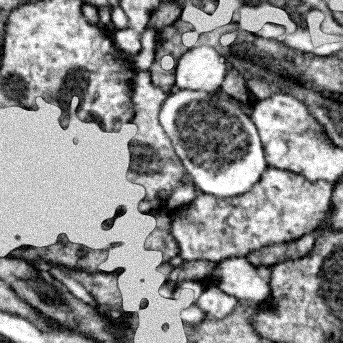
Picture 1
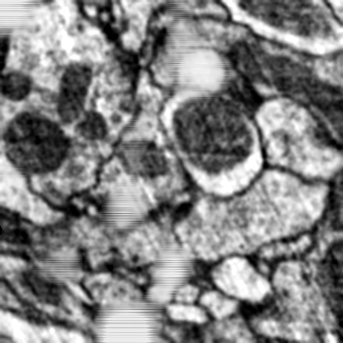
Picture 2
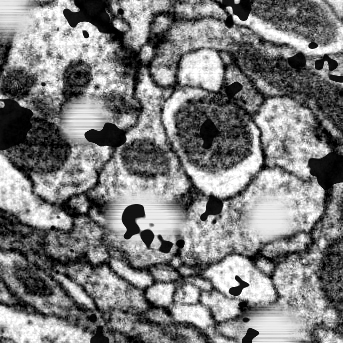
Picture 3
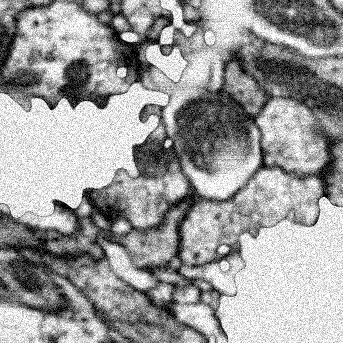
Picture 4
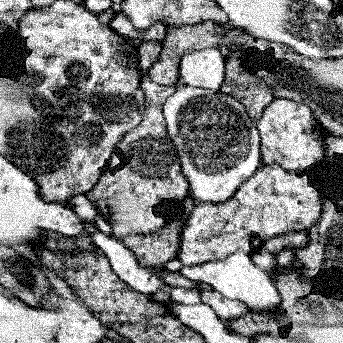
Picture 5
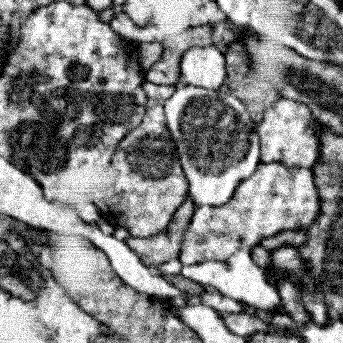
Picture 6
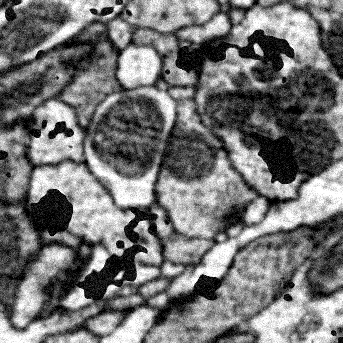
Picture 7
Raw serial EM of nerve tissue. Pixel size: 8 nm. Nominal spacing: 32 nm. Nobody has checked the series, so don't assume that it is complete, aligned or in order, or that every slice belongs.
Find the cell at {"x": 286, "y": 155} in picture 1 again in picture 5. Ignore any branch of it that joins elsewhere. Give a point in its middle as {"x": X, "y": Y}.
{"x": 289, "y": 135}

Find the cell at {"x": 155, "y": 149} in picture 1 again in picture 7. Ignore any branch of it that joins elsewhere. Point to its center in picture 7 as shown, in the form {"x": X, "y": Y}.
{"x": 201, "y": 193}

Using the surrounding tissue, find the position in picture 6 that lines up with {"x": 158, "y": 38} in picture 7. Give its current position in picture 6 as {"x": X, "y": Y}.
{"x": 184, "y": 38}

